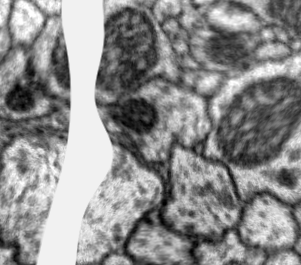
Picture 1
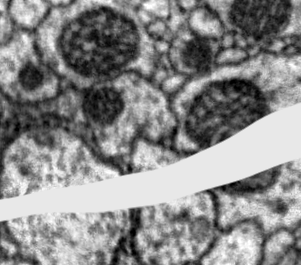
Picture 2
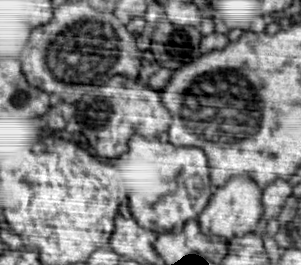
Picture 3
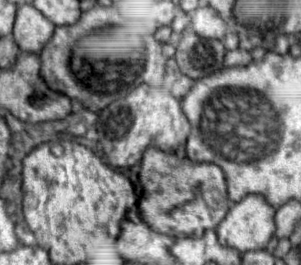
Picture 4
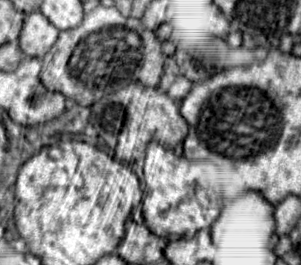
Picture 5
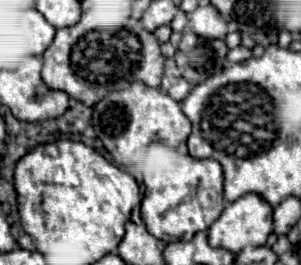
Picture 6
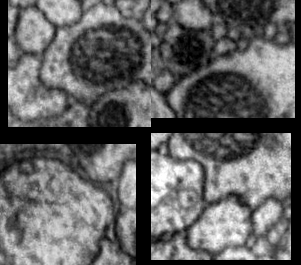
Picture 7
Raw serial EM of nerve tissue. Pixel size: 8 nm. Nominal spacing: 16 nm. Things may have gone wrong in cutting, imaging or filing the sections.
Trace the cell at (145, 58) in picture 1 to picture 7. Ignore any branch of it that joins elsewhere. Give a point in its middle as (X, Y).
(104, 52)

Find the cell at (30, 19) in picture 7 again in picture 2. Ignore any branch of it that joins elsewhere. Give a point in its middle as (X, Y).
(27, 9)

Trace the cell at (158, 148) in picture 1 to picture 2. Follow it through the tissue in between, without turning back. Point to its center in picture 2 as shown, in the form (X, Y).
(132, 104)

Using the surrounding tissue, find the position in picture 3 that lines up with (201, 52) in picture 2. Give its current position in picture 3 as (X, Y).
(183, 41)

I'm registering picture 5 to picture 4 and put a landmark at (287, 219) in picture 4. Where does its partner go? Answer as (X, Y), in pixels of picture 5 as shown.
(287, 216)

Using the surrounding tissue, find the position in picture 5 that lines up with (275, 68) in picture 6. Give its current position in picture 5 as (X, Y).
(277, 73)

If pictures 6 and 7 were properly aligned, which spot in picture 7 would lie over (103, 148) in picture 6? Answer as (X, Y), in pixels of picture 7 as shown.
(79, 165)

